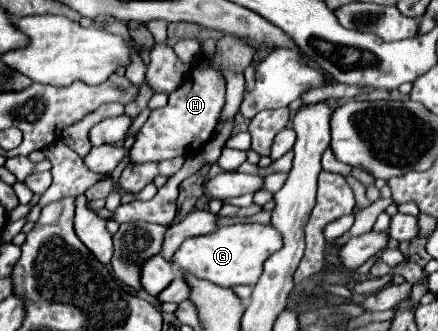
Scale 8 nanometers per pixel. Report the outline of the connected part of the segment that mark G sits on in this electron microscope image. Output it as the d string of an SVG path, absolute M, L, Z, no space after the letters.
M237 223L219 227L217 231L201 237L189 237L171 257L179 273L207 279L221 287L255 285L263 273L263 263L277 251L277 241L283 241L281 233L273 225L261 223Z

